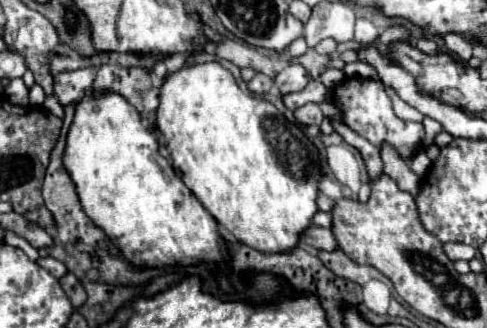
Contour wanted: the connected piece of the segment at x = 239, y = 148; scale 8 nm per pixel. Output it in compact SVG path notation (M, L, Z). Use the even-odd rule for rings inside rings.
M217 61L183 67L169 75L159 99L157 127L171 151L173 169L219 225L223 225L235 241L263 253L289 253L295 249L303 231L313 225L313 215L319 211L317 195L323 177L319 151L303 129L297 123L289 123L273 103L241 91L235 77Z

